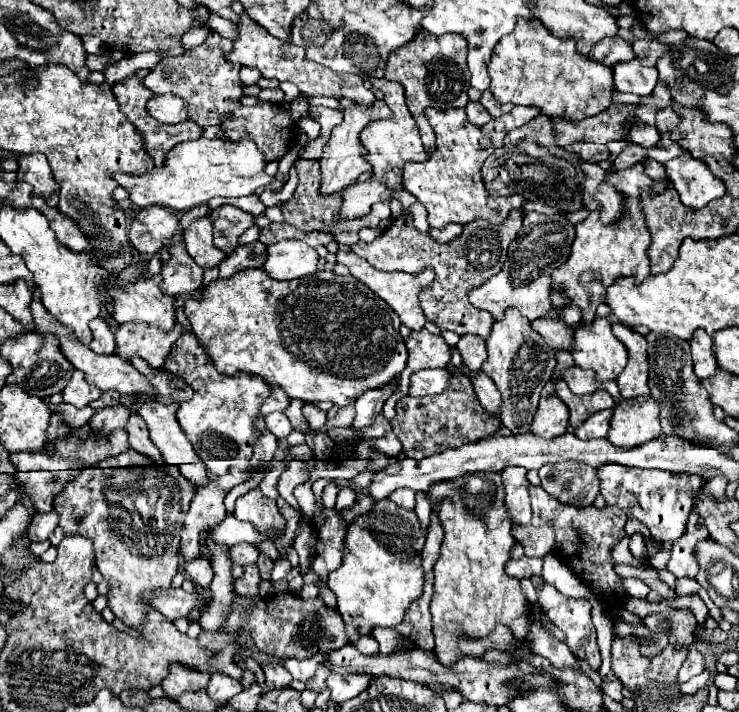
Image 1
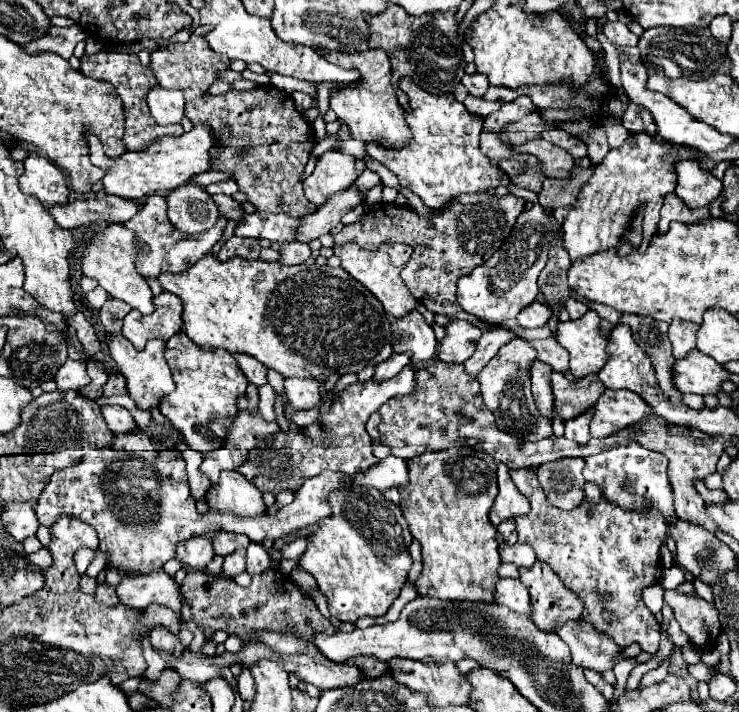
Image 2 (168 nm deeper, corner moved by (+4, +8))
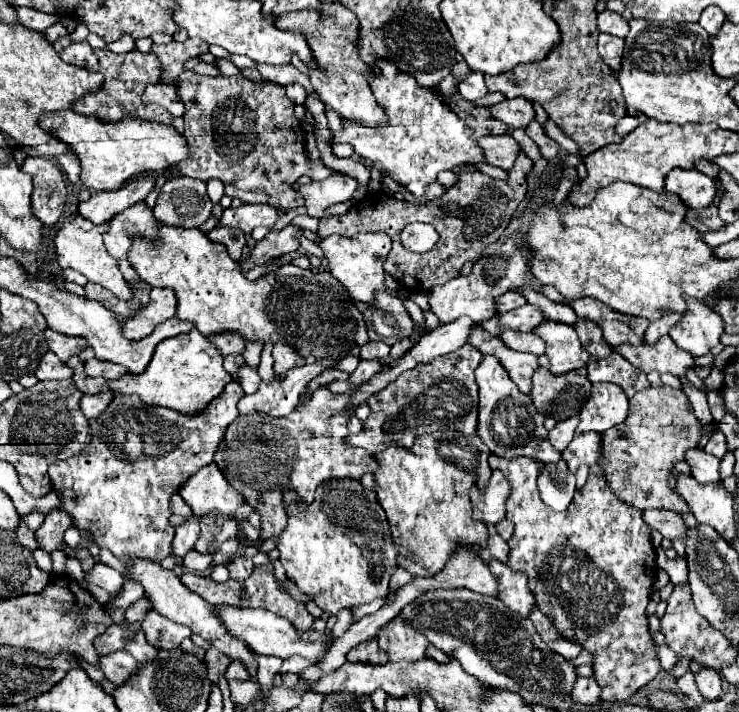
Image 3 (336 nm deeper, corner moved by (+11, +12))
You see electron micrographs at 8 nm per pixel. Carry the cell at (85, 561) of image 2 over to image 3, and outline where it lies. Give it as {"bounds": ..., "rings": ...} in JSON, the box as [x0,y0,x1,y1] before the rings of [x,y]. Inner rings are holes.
{"bounds":[51,550,67,574],"rings":[[[56,550],[51,553],[51,558],[53,560],[52,572],[54,574],[63,574],[65,572],[67,555],[61,550]]]}

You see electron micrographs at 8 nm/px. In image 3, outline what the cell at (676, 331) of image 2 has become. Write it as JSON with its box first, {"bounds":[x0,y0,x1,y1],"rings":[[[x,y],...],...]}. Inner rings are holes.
{"bounds":[645,314,681,344],"rings":[[[665,314],[663,318],[659,318],[659,320],[653,320],[651,324],[649,324],[649,328],[647,328],[647,332],[645,332],[645,342],[647,344],[655,344],[661,336],[665,336],[665,334],[669,334],[669,330],[677,324],[681,320],[681,314]]]}

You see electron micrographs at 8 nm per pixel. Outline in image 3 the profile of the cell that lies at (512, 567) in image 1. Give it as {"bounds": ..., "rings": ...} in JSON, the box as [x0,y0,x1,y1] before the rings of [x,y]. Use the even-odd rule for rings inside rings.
{"bounds":[481,534,509,564],"rings":[[[499,534],[489,536],[489,540],[487,540],[487,548],[481,552],[481,558],[485,560],[485,564],[489,564],[493,558],[505,564],[507,558],[509,558],[509,546],[507,546],[507,542],[505,542]]]}

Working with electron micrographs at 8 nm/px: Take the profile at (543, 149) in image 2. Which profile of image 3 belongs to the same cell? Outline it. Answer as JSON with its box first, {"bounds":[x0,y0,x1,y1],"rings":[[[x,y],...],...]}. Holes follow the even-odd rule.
{"bounds":[479,134,523,170],"rings":[[[511,134],[501,136],[483,136],[479,140],[487,160],[491,166],[499,166],[505,170],[511,170],[515,164],[515,158],[523,152],[521,144]]]}

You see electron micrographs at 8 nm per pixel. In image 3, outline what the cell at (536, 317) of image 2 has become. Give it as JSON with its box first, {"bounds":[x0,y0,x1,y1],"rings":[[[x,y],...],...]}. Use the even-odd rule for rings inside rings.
{"bounds":[497,292,527,312],"rings":[[[505,292],[503,296],[499,296],[497,298],[497,310],[501,310],[501,312],[509,312],[509,310],[513,310],[513,308],[519,308],[519,306],[525,306],[527,304],[527,300],[525,300],[525,296],[521,294],[521,292]]]}

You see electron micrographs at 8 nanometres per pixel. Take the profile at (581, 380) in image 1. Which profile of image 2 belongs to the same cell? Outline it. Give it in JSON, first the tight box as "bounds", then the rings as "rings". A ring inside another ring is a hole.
{"bounds":[528,336,568,372],"rings":[[[552,336],[544,338],[544,340],[530,340],[528,344],[532,344],[532,348],[536,348],[538,358],[542,362],[550,364],[556,372],[568,370],[568,354]]]}

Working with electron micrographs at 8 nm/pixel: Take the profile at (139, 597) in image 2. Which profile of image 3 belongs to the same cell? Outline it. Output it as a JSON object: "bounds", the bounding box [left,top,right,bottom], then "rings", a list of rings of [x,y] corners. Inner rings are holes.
{"bounds":[85,562,125,594],"rings":[[[97,562],[95,568],[89,574],[85,574],[85,586],[87,584],[97,584],[97,586],[105,588],[109,594],[119,594],[121,588],[123,588],[123,580],[125,578],[123,578],[121,572],[109,568],[103,562]]]}

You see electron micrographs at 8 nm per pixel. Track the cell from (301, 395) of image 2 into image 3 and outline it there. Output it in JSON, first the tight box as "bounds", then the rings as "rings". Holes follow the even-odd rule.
{"bounds":[273,344,305,378],"rings":[[[277,344],[273,346],[273,358],[275,358],[275,376],[277,378],[285,378],[287,372],[291,368],[297,368],[297,366],[303,366],[305,360],[301,356],[297,356],[297,352],[293,352],[293,348],[289,348],[287,344]]]}

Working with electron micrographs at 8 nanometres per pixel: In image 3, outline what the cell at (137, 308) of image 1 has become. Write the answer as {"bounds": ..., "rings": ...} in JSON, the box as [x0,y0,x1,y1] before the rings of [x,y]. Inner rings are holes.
{"bounds":[55,216,133,300],"rings":[[[71,216],[61,230],[55,236],[55,248],[57,248],[57,262],[61,268],[73,268],[77,272],[81,272],[83,276],[87,276],[87,280],[105,286],[107,290],[111,290],[117,298],[121,300],[131,300],[133,290],[131,286],[125,282],[121,270],[119,270],[119,262],[107,252],[105,244],[103,244],[103,234],[109,230],[107,224],[93,224],[89,220],[85,220],[83,216]]]}

